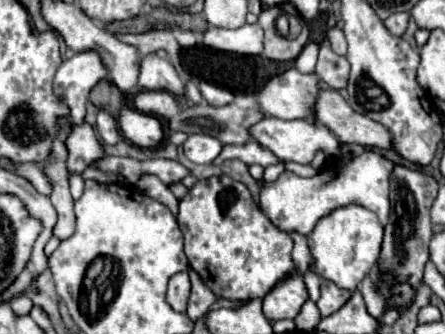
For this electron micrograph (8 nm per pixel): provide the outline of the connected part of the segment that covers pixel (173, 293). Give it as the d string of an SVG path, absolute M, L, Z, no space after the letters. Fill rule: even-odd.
M178 272L170 278L168 282L168 292L166 292L166 300L168 304L184 314L186 312L186 306L188 306L188 298L190 298L190 290L192 290L192 284L190 284L190 276L188 272Z

